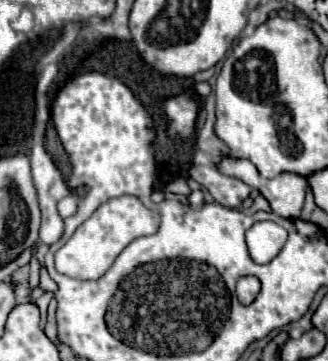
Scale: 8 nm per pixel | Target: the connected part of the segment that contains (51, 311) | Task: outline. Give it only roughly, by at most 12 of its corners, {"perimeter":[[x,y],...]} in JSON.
{"perimeter":[[56,300],[48,306],[48,324],[44,332],[50,340],[56,338]]}

